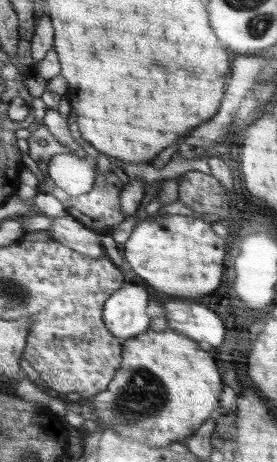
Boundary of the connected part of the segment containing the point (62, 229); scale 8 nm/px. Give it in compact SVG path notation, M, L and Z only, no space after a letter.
M71 215L54 218L54 223L50 223L50 227L46 230L50 232L51 240L58 240L82 255L94 259L105 255L105 248L100 244L98 234Z

